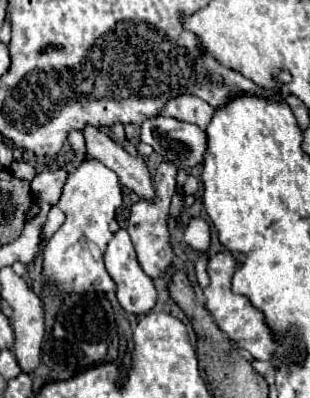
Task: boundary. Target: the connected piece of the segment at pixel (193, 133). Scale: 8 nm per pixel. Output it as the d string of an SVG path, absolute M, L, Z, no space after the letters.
M161 115L139 125L139 139L179 169L191 169L201 163L207 149L207 135L203 129L193 123L183 123Z

